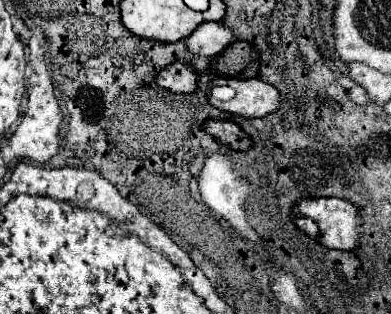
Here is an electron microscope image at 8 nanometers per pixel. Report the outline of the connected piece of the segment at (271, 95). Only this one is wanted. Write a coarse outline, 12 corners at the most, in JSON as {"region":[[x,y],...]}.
{"region":[[227,80],[235,98],[217,110],[257,118],[275,112],[281,94],[275,86],[251,80]]}

